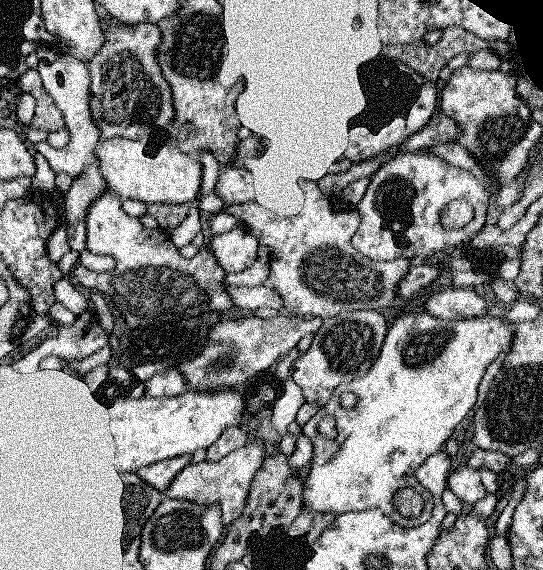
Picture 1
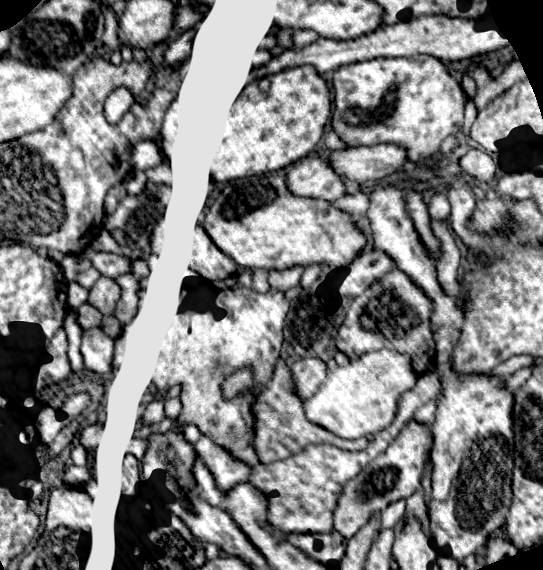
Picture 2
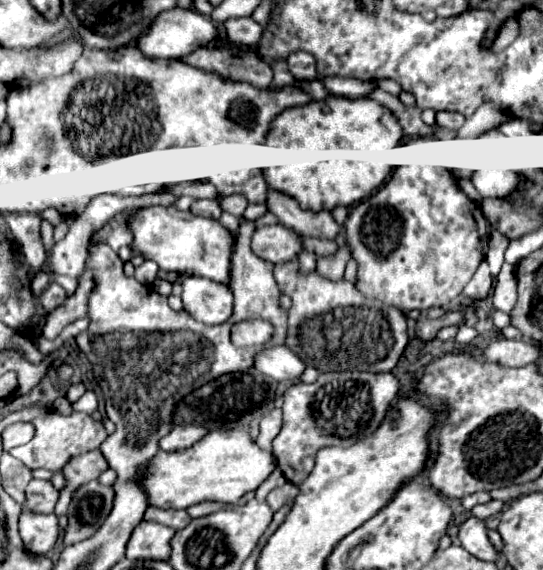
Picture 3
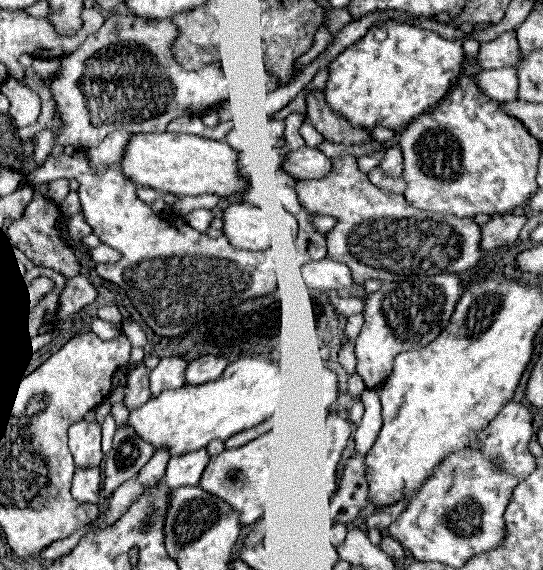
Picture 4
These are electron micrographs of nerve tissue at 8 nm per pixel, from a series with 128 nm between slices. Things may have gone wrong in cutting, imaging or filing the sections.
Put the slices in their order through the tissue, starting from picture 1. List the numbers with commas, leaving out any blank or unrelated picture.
1, 4, 3, 2

